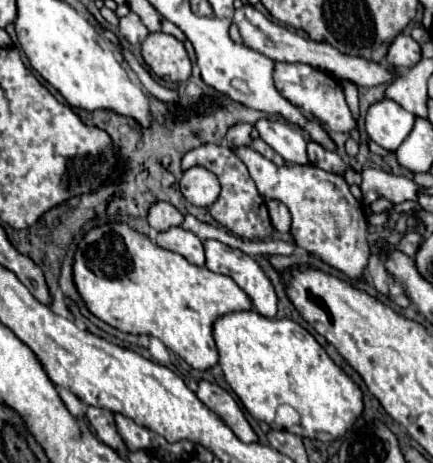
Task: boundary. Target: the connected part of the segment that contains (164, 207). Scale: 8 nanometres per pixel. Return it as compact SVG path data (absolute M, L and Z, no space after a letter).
M156 201L148 209L148 223L156 231L168 231L170 227L182 225L182 221L184 221L184 215L166 201Z

